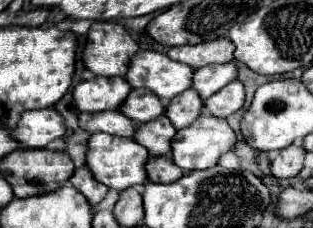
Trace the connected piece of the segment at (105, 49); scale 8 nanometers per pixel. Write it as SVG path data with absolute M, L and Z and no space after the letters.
M98 21L88 31L84 65L94 75L126 75L130 59L138 53L138 49L138 43L124 25L114 21Z

